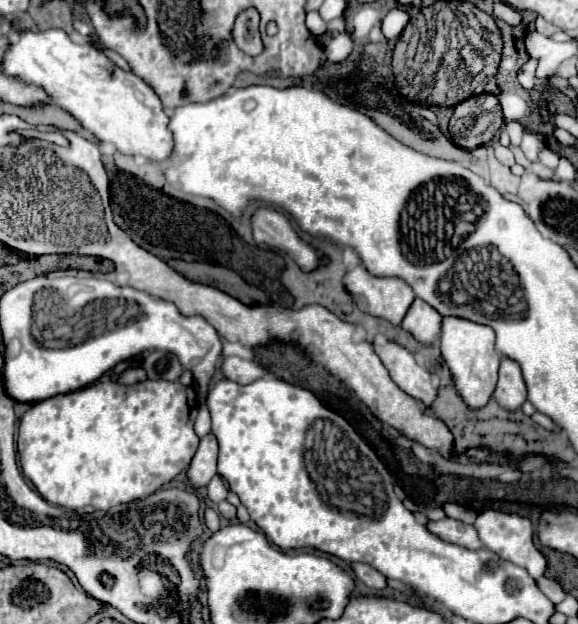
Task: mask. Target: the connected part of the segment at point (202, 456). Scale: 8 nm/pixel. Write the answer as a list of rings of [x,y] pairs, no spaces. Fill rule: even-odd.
[[[211,433],[205,435],[187,469],[187,479],[191,481],[193,487],[205,487],[217,473],[217,451],[219,451],[217,439]]]

